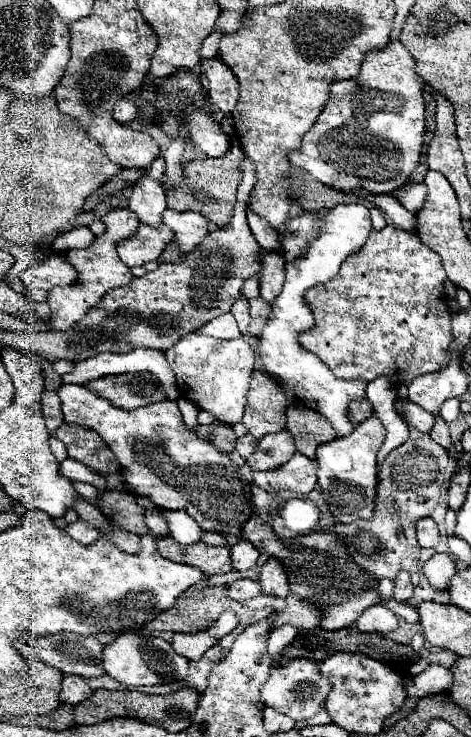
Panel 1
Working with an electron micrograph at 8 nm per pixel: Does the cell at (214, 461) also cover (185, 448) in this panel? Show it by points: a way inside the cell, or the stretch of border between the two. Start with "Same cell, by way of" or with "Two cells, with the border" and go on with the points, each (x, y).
Same cell, by way of (197, 456)

